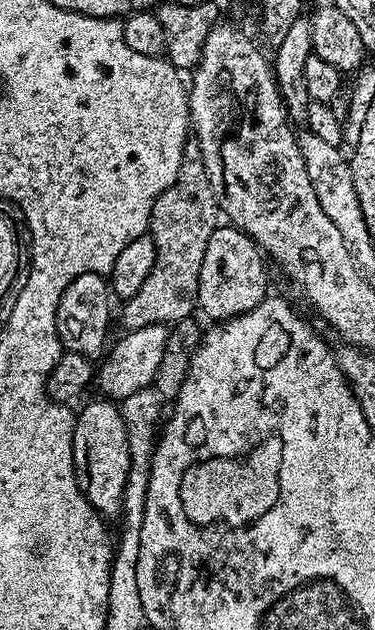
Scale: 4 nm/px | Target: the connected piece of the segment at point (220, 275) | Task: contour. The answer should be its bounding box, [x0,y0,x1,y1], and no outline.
[197,226,270,322]

